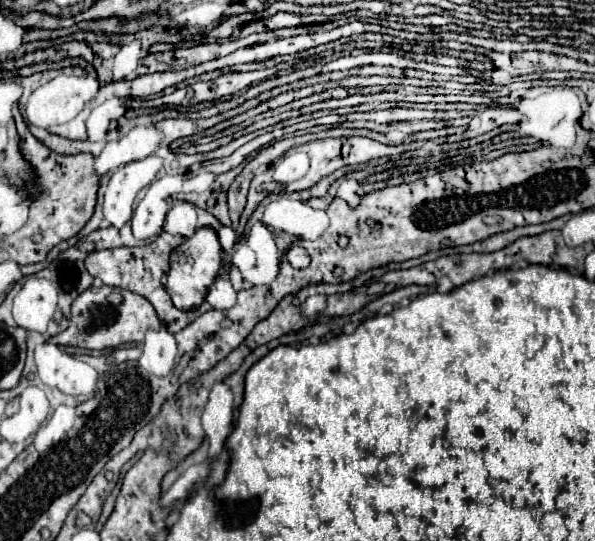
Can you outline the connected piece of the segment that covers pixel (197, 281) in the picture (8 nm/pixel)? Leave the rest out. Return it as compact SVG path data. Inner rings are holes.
M199 228L191 238L183 240L171 254L171 268L167 274L167 292L179 310L199 308L207 296L209 286L221 268L221 246L213 228Z

